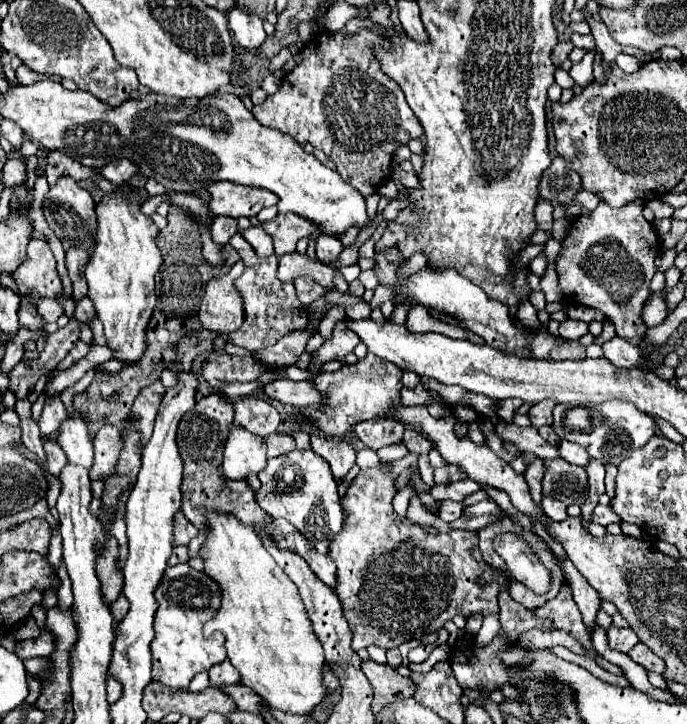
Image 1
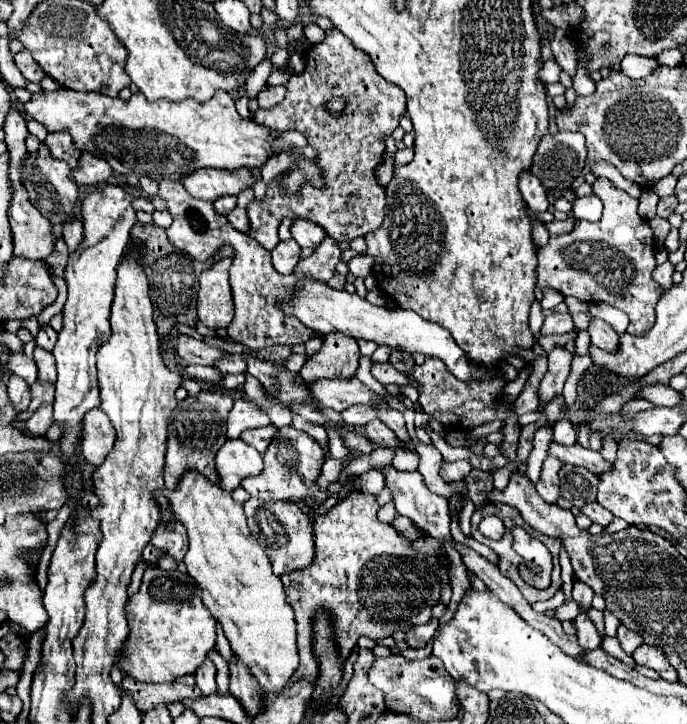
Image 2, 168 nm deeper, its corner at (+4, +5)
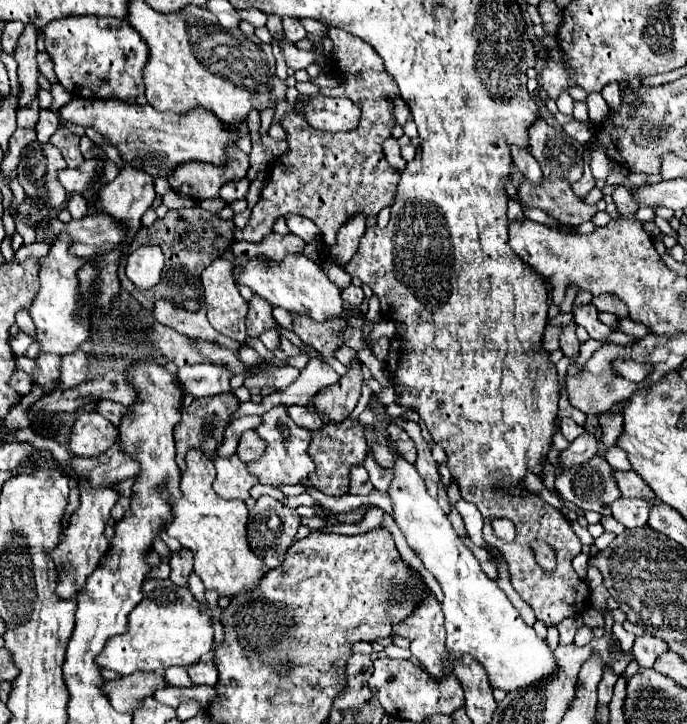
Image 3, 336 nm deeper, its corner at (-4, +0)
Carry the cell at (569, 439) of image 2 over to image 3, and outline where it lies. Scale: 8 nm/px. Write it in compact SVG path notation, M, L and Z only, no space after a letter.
M560 418L560 432L564 434L566 440L574 440L578 438L580 434L584 434L584 428L580 428L572 418Z

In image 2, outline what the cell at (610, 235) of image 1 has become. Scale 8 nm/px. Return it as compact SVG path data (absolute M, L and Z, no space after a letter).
M605 177L598 178L592 185L593 193L604 203L604 215L600 223L590 223L578 219L570 233L550 237L548 245L538 249L538 287L552 287L562 295L572 295L586 303L608 303L622 309L630 317L628 333L642 335L654 325L654 307L660 299L660 287L652 281L652 271L656 267L654 259L654 235L646 219L638 215L639 199L630 197Z

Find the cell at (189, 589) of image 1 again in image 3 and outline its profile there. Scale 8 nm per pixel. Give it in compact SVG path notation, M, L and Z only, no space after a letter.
M144 580L142 602L128 616L128 630L124 634L112 636L102 652L96 656L100 668L114 670L122 676L134 674L138 670L162 672L168 666L190 666L200 660L202 654L210 652L214 646L214 630L210 616L192 598L188 588L174 586L170 580Z

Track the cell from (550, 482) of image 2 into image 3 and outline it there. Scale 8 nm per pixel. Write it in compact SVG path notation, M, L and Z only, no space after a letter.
M584 432L582 436L578 436L570 448L566 448L560 454L560 466L576 466L576 464L584 464L588 462L590 456L594 456L598 452L598 440L594 434Z

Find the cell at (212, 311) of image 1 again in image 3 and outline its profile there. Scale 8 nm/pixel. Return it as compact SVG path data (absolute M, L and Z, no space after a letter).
M218 258L202 272L202 284L208 304L208 322L220 334L244 342L246 336L246 312L248 302L240 296L238 284L232 278L232 262Z

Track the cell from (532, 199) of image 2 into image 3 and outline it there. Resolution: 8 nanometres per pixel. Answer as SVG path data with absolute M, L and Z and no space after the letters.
M510 146L510 152L512 152L512 160L516 162L516 166L522 170L522 174L526 178L530 178L532 182L538 182L538 178L542 178L542 170L540 170L536 158L526 148Z

